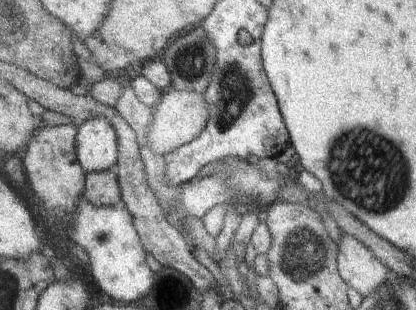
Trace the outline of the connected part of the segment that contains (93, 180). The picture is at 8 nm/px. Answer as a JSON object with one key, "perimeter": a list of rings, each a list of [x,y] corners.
{"perimeter":[[[118,171],[87,173],[86,197],[96,206],[116,206],[123,201]]]}

